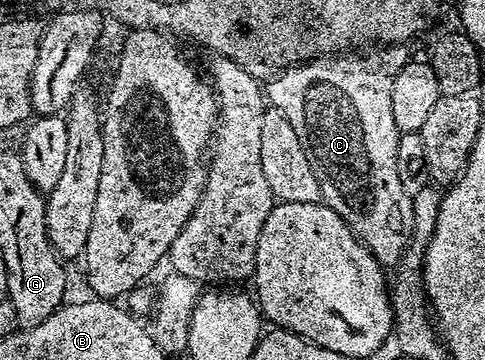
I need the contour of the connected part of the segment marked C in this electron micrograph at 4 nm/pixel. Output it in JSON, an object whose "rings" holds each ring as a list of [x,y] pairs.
{"rings":[[[382,45],[370,49],[367,55],[338,53],[333,57],[311,58],[278,72],[265,84],[264,95],[269,106],[287,119],[303,147],[307,163],[319,183],[321,202],[331,207],[358,236],[362,246],[372,252],[383,268],[393,268],[408,246],[408,215],[402,212],[402,202],[408,197],[400,189],[396,177],[396,149],[400,133],[392,121],[392,81],[408,62],[407,48],[402,45]]]}

